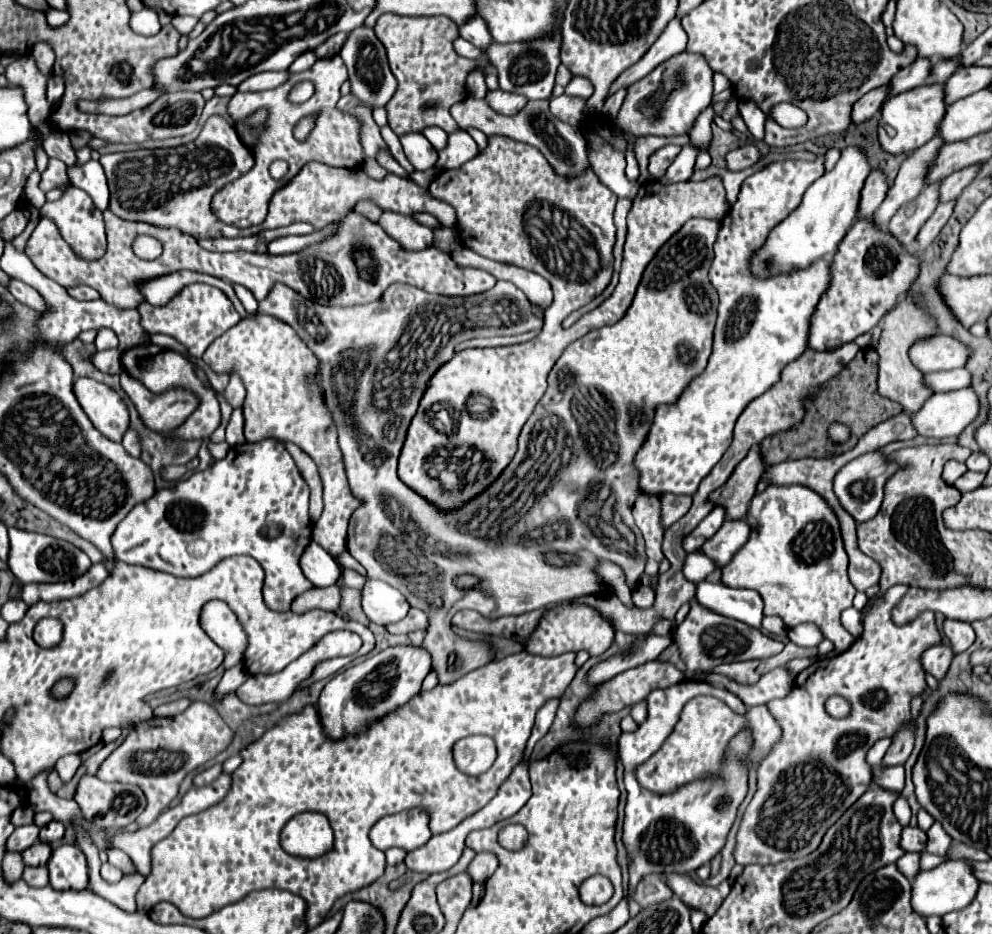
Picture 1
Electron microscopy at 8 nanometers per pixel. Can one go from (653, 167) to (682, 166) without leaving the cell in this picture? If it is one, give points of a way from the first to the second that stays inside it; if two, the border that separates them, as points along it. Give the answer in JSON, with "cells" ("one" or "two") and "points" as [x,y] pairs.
{"cells":"two","points":[[658,181],[659,179],[662,179],[662,176],[665,176],[666,170],[674,161],[674,158],[678,157],[678,154],[681,152],[681,147]]}

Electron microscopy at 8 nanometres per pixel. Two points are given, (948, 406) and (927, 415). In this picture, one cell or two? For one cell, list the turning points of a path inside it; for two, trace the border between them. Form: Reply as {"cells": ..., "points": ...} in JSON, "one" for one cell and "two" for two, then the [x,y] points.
{"cells":"one","points":[[938,412]]}

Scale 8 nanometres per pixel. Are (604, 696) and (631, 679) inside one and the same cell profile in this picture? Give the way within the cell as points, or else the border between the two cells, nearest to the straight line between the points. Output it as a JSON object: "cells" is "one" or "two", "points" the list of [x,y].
{"cells":"one","points":[[615,686]]}

